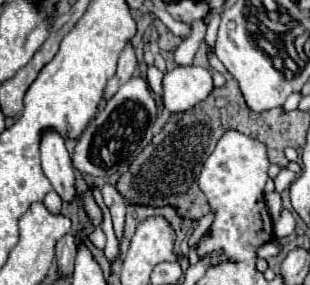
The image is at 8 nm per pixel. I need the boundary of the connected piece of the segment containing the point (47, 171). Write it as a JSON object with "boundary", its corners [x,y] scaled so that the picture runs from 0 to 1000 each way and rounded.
{"boundary":[[[152,456],[132,491],[132,582],[139,611],[158,625],[197,702],[235,709],[248,688],[242,596],[229,582],[229,547],[210,519],[210,491],[171,456]]]}

